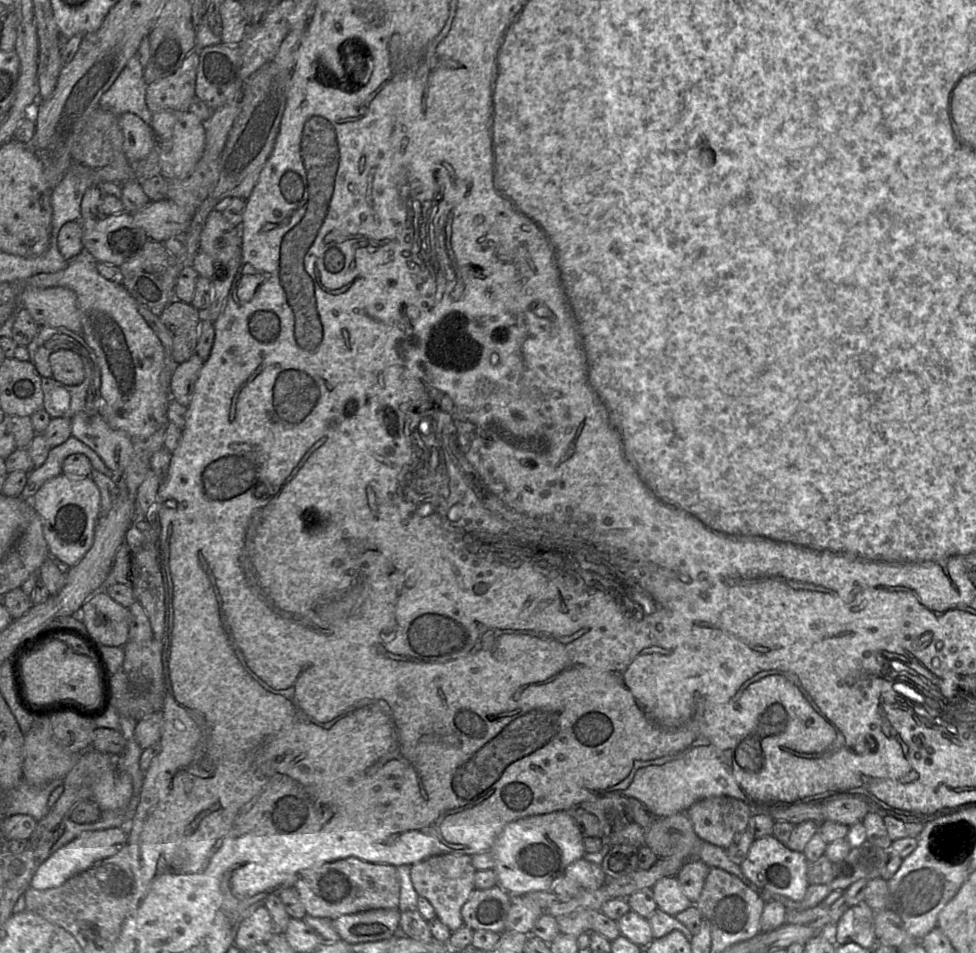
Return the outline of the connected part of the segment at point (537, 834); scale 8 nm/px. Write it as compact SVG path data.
M569 811L533 815L508 823L489 850L498 885L510 895L549 891L568 865L583 858L583 835Z

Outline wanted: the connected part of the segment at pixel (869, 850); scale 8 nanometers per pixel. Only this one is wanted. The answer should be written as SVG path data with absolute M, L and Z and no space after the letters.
M867 840L861 846L852 848L843 860L834 863L834 876L827 885L831 888L831 891L846 890L851 884L859 879L881 878L888 850L889 849L884 849L872 844Z

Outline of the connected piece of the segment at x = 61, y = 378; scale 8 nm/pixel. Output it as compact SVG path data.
M60 349L49 357L52 377L65 385L79 385L85 379L85 367L82 358L74 351Z

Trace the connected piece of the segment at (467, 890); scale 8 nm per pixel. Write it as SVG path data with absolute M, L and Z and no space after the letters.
M440 854L411 866L410 877L418 894L417 910L427 922L437 917L451 932L463 925L461 909L475 889L476 870L472 865L471 856Z

